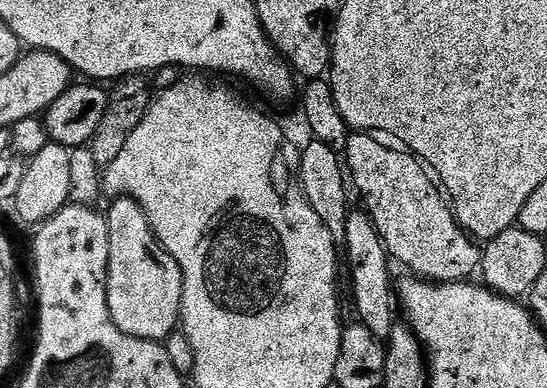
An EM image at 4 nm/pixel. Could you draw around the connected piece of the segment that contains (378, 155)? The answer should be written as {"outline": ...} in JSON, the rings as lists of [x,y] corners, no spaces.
{"outline":[[[385,130],[352,131],[347,137],[345,168],[354,191],[356,188],[363,195],[362,207],[371,215],[387,248],[387,255],[396,265],[404,264],[411,271],[408,273],[441,284],[467,282],[474,277],[471,276],[474,272],[476,275],[480,271],[483,263],[480,245],[463,231],[448,197],[436,184],[427,165],[409,150],[409,146],[405,146],[405,142],[401,142],[401,138]]]}

